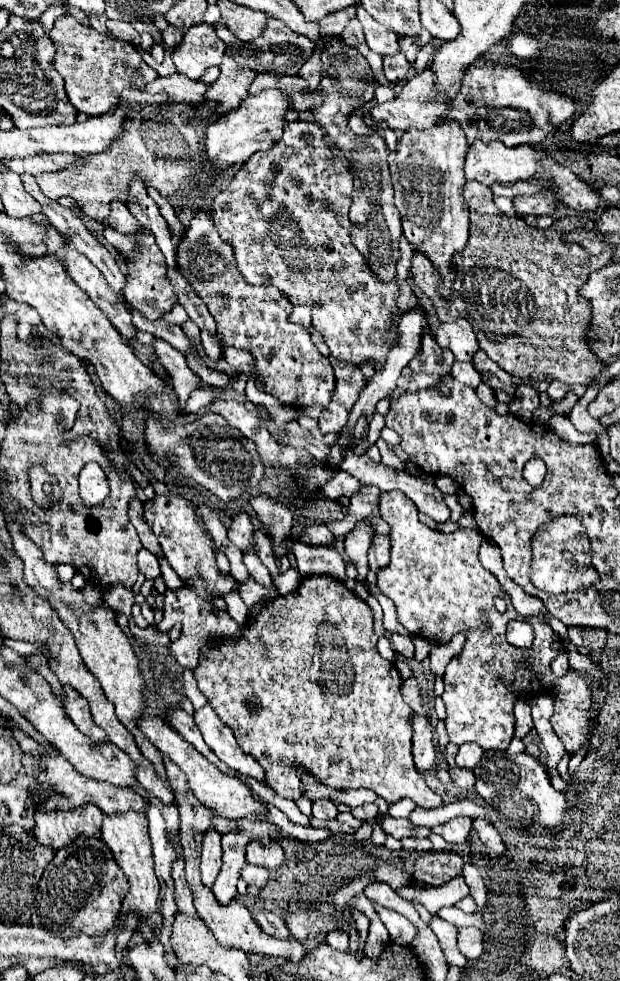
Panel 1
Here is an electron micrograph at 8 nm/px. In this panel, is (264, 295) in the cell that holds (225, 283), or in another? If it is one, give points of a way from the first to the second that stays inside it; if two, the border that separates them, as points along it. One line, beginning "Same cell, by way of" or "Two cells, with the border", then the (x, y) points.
Same cell, by way of (244, 291)

